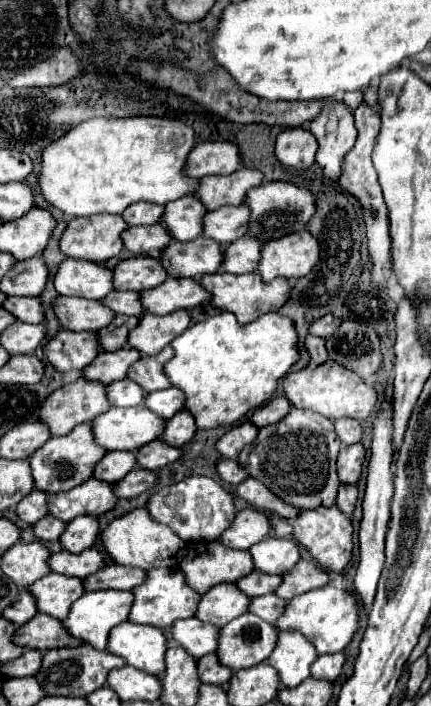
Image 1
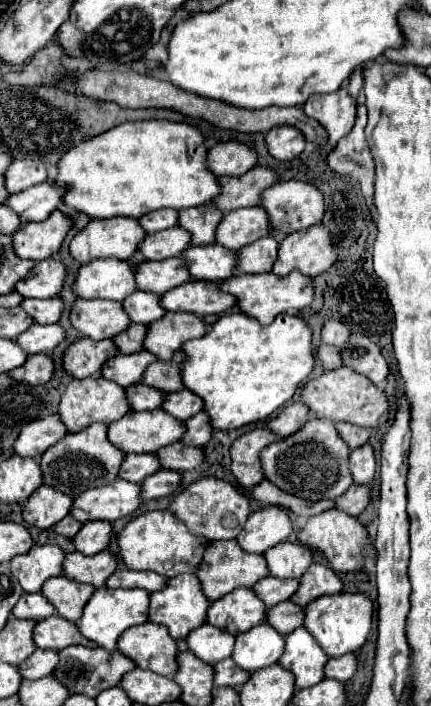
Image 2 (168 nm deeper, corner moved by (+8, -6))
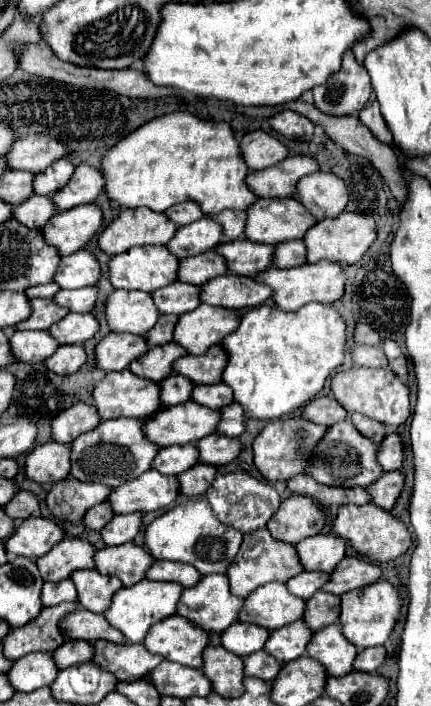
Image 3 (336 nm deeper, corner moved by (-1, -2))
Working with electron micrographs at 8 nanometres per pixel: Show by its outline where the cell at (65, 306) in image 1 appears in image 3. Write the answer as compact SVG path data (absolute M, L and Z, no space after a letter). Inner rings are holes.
M116 290L106 304L106 320L114 332L148 334L158 316L152 296L142 290Z

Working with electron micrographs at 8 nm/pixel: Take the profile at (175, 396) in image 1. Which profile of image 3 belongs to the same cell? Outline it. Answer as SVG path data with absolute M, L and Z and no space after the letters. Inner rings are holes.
M224 382L210 384L210 386L196 386L192 392L192 400L212 410L220 410L234 400L234 392Z

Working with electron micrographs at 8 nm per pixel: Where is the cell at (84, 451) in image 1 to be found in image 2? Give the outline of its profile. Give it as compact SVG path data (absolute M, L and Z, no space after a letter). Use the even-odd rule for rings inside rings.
M91 424L89 428L67 434L63 440L53 444L41 456L41 474L43 484L53 486L69 496L77 496L89 488L97 488L101 484L111 484L117 478L117 468L121 466L123 452L113 448L107 440L107 426L105 424Z

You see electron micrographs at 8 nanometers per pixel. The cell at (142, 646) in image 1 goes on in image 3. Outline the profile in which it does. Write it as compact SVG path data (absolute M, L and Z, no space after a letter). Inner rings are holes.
M174 614L150 628L144 646L152 654L160 654L166 660L202 668L202 652L208 646L208 640L210 634L202 626Z

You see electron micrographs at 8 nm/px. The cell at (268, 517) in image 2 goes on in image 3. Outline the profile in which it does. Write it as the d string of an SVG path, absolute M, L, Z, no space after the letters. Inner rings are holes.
M290 496L282 500L280 510L268 524L274 538L298 544L304 538L316 536L326 526L324 508L310 496Z

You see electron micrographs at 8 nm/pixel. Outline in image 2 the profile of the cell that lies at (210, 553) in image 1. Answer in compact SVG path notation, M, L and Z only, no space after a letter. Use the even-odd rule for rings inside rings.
M217 540L211 542L203 554L203 562L197 568L197 578L201 582L201 590L209 600L219 600L221 596L225 596L227 592L233 592L235 588L251 588L257 580L267 576L267 568L265 568L265 558L261 554L247 554L241 552L241 548L237 548L235 540Z

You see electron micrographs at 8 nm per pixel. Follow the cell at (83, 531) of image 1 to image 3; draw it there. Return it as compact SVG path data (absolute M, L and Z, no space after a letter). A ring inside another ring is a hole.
M140 512L116 514L114 520L110 520L110 524L106 524L106 528L102 528L102 538L108 546L120 546L120 544L132 542L134 536L140 532L140 528L142 528Z

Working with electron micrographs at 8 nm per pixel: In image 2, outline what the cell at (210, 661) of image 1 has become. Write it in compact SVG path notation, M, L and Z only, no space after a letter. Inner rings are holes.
M231 658L221 660L213 666L215 670L215 686L231 686L231 688L239 688L243 684L243 680L249 676L249 672L241 672L241 668L237 668L233 664Z

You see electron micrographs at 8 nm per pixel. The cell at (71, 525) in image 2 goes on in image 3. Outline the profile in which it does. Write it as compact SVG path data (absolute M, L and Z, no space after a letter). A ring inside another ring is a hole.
M102 502L102 504L96 504L94 508L90 508L90 512L86 512L84 524L92 530L102 530L110 522L112 516L114 516L112 506L108 502Z

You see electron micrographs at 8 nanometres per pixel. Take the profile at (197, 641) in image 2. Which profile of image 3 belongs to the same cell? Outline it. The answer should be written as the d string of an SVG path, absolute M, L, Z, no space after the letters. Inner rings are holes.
M238 622L232 624L226 632L222 632L222 646L238 656L248 656L252 652L262 650L268 636L270 636L268 628L248 622Z

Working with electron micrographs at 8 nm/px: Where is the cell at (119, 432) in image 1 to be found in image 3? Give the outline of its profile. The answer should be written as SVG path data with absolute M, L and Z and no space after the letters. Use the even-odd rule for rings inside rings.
M188 400L186 404L162 408L152 418L146 418L146 436L150 436L160 448L190 444L216 432L220 418L220 410L210 410Z

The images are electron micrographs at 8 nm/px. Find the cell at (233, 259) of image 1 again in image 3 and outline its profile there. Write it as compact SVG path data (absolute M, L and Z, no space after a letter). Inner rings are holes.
M292 240L290 244L278 244L274 266L276 268L294 268L306 264L306 244L304 240Z

